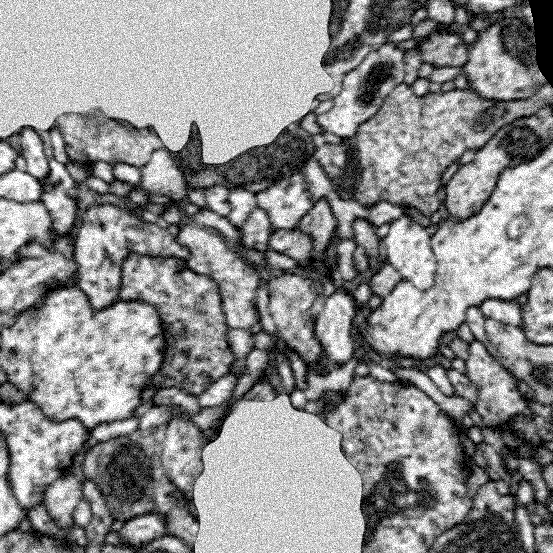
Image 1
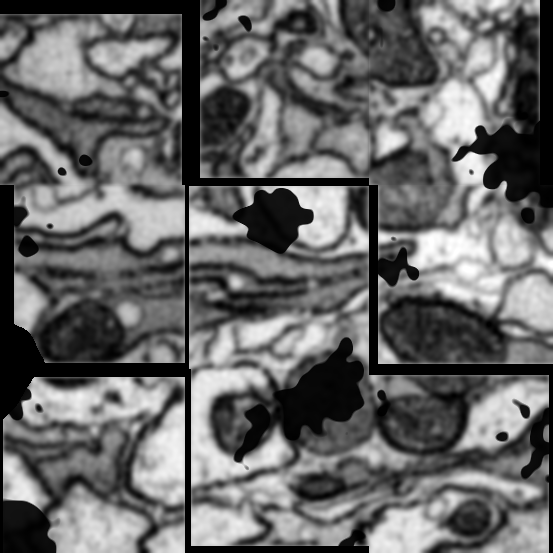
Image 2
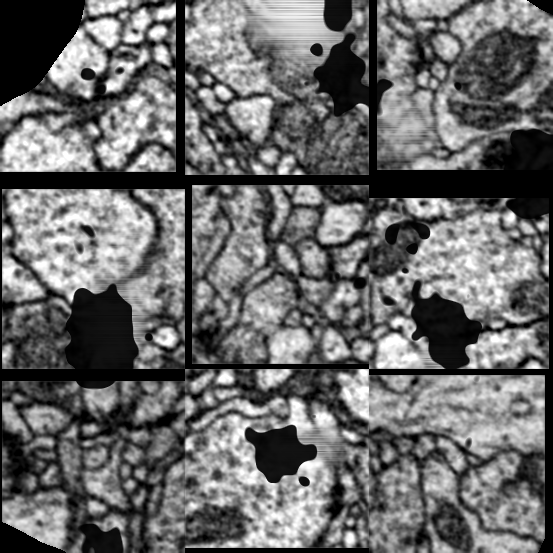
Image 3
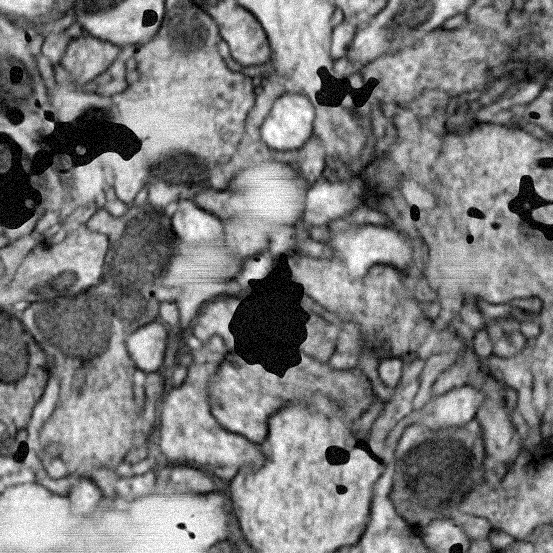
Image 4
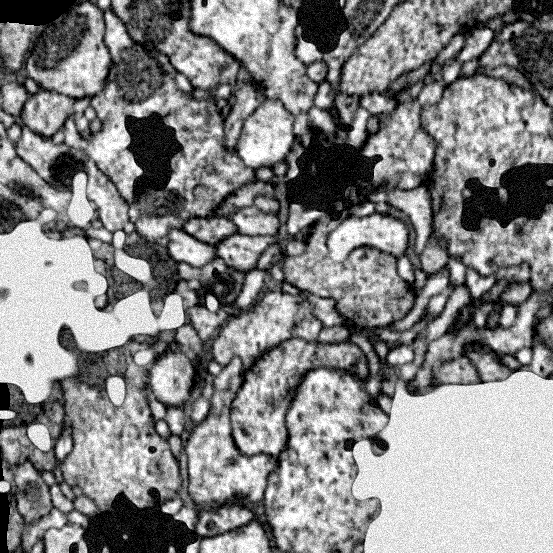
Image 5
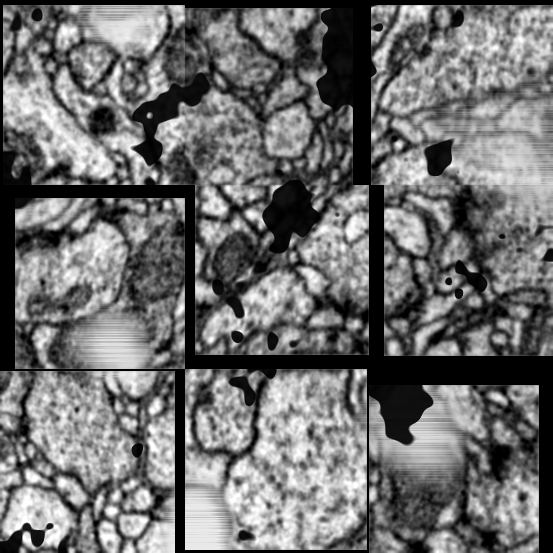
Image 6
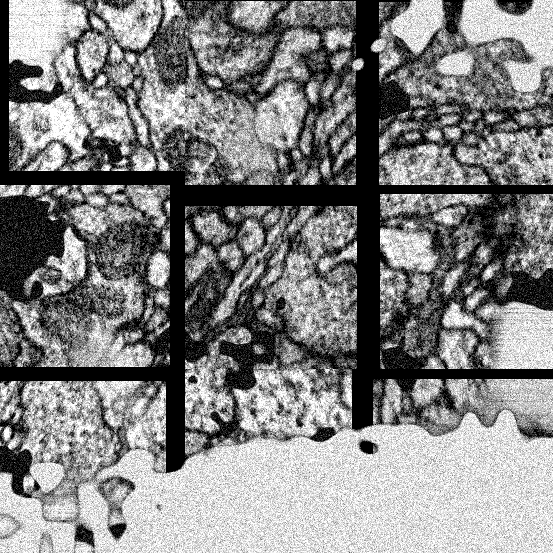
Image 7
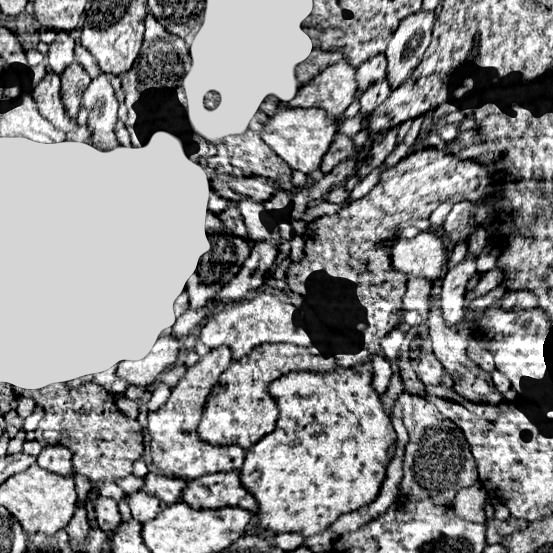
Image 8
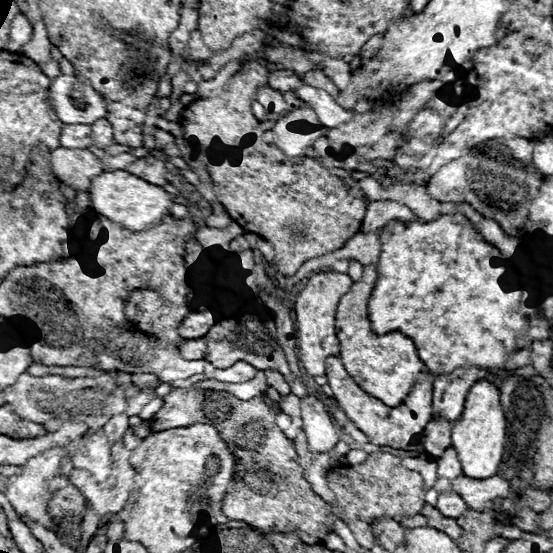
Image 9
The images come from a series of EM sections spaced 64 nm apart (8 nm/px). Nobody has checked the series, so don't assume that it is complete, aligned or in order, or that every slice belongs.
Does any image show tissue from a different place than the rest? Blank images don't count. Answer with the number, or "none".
2

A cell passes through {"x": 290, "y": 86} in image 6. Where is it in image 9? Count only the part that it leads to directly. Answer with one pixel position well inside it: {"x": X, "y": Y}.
{"x": 75, "y": 165}

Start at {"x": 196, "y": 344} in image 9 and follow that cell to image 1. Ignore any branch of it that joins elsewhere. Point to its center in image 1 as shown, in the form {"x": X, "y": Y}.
{"x": 288, "y": 200}

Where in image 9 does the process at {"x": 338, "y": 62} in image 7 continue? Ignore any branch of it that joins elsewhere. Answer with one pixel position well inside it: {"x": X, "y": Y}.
{"x": 103, "y": 129}

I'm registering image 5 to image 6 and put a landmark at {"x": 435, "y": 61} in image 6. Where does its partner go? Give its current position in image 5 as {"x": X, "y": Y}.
{"x": 398, "y": 31}

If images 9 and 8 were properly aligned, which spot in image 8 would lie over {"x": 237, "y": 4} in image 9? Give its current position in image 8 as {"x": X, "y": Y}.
{"x": 546, "y": 138}

